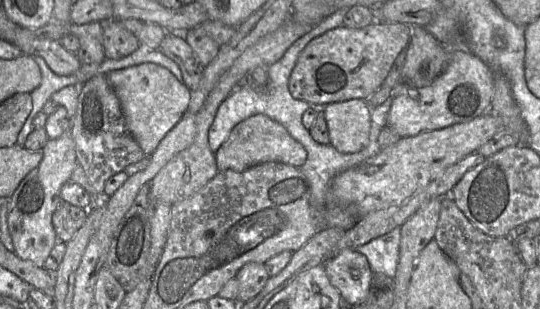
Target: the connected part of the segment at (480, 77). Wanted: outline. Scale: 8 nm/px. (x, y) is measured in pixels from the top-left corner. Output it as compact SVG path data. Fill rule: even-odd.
M456 48L448 53L448 61L445 68L430 85L414 88L393 99L386 117L386 125L402 138L467 122L490 110L493 95L494 72L479 57L466 49Z

